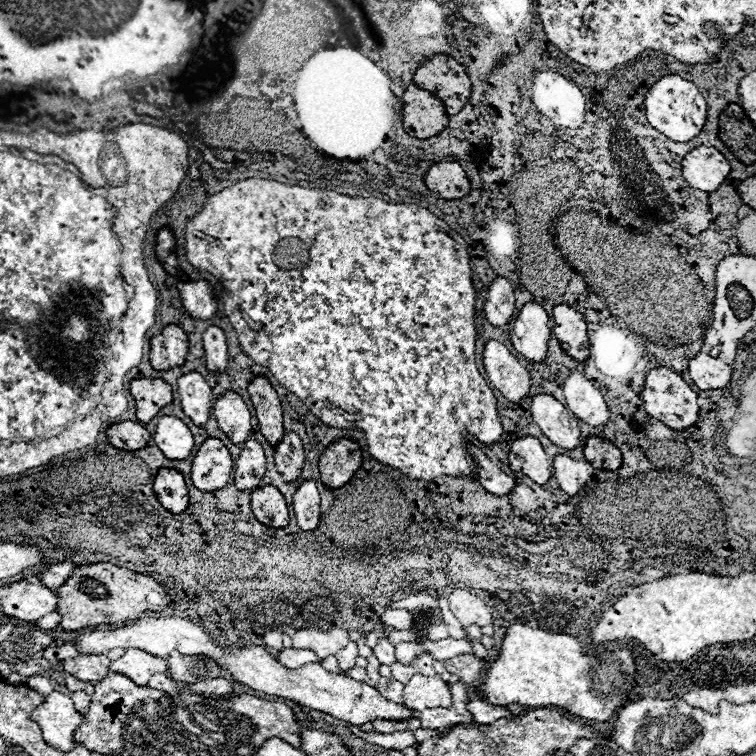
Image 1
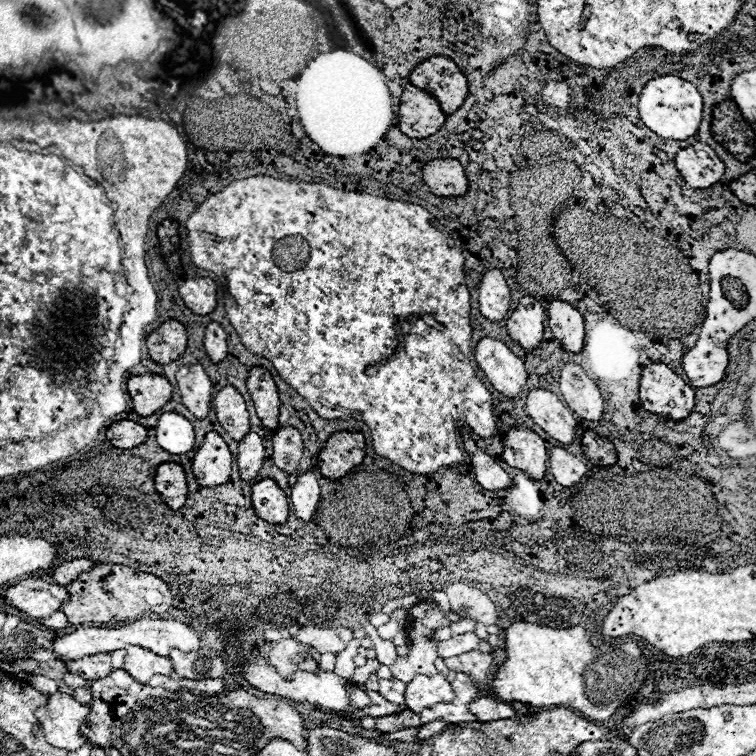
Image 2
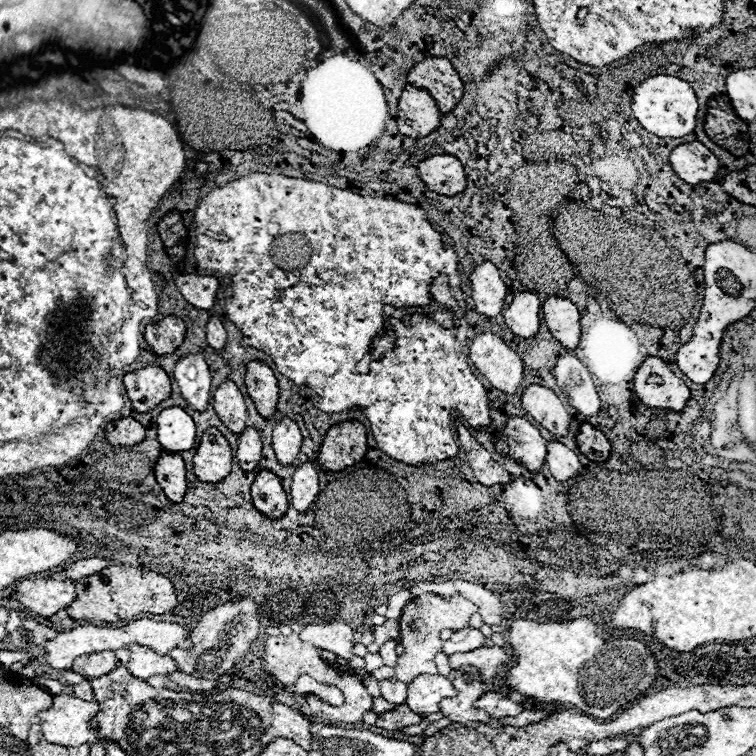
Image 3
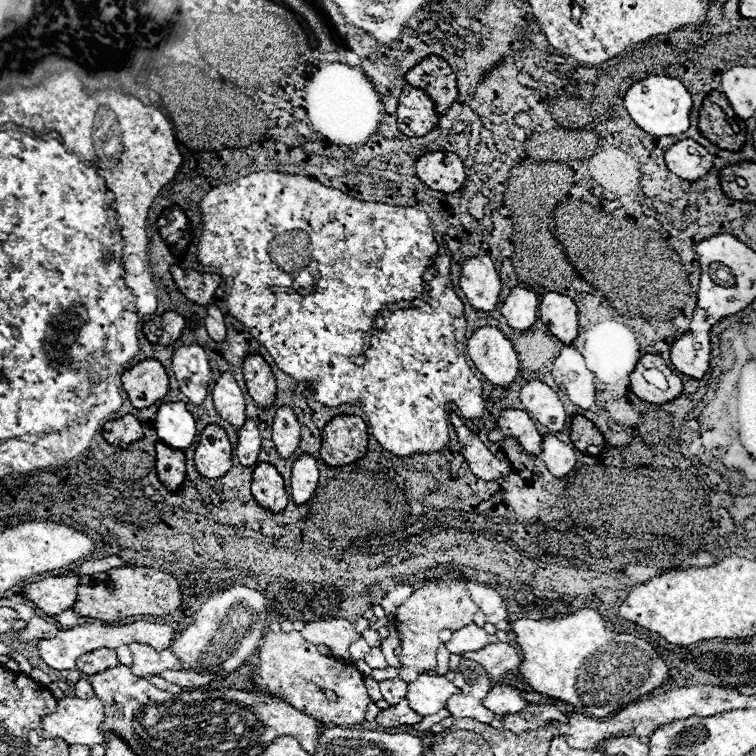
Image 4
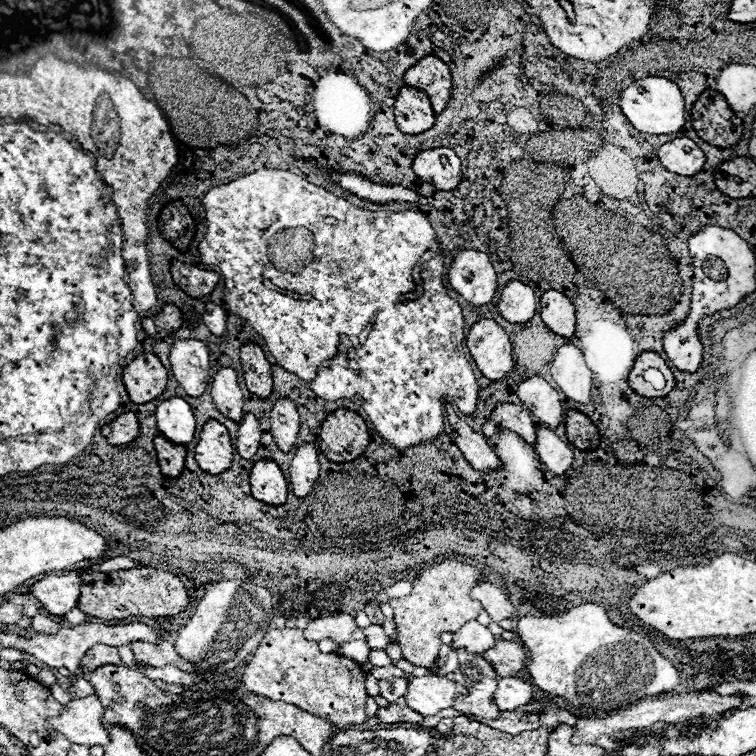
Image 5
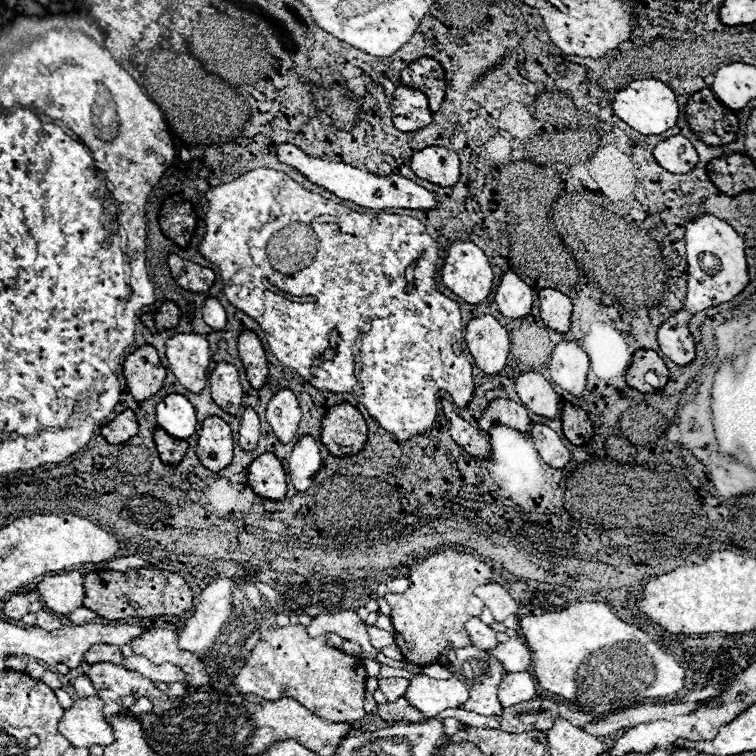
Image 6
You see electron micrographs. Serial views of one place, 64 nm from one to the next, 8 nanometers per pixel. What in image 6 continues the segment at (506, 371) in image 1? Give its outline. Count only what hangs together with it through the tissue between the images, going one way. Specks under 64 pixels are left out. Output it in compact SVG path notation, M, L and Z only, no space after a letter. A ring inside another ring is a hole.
M484 314L470 320L466 326L466 344L484 374L494 376L506 368L510 338L494 316Z

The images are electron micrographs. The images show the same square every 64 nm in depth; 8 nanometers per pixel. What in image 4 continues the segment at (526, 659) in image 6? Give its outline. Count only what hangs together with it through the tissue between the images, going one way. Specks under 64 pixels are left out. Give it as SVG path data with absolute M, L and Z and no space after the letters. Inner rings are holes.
M502 642L488 644L486 648L482 648L478 652L462 654L462 658L474 660L480 666L484 666L484 670L490 674L490 678L500 678L502 674L516 670L520 666L520 660L522 660L514 646L502 644Z

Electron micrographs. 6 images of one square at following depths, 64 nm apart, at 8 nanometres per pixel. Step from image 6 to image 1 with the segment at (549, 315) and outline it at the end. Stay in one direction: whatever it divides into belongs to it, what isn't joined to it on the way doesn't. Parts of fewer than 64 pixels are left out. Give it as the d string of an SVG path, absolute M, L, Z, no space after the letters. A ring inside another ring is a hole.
M568 304L554 306L552 328L554 328L554 338L560 342L562 350L570 358L574 358L578 362L588 360L588 356L590 356L588 328L586 328L584 316L578 310L574 310Z

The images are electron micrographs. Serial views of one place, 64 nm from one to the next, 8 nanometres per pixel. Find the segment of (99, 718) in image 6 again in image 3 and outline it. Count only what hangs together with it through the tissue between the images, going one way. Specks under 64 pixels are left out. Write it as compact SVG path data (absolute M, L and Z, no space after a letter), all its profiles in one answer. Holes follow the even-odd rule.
M56 694L52 698L52 708L38 714L44 740L66 748L98 742L96 730L88 728L88 720L98 710L100 708L94 700L84 702L68 694Z

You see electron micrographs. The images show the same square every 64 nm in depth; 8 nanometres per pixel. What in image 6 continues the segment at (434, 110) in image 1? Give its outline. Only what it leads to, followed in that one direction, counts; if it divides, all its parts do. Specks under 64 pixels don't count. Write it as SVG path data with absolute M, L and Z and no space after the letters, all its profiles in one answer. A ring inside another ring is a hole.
M398 86L392 102L392 122L402 132L426 128L432 122L428 98L420 90Z

